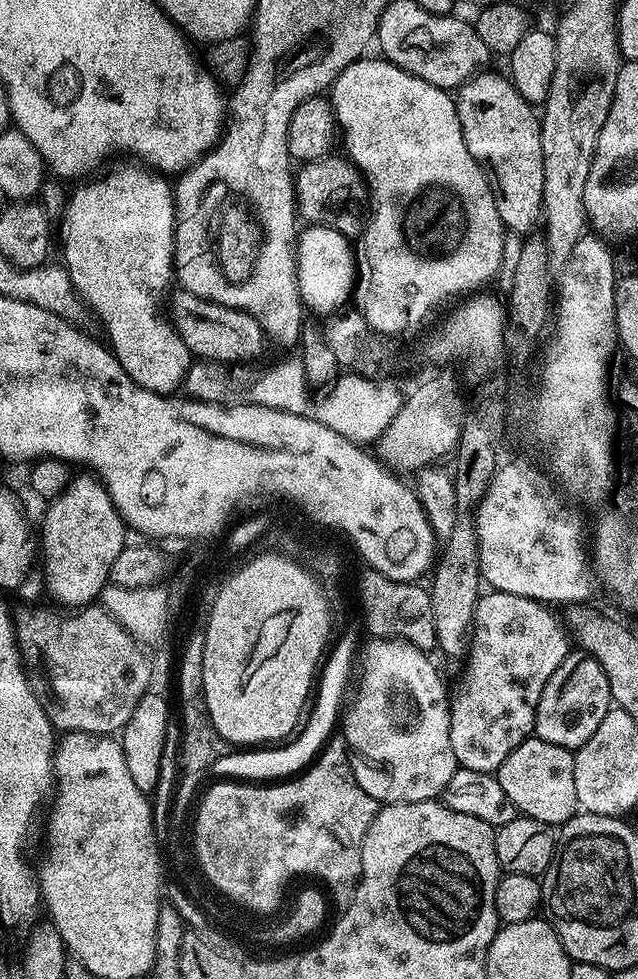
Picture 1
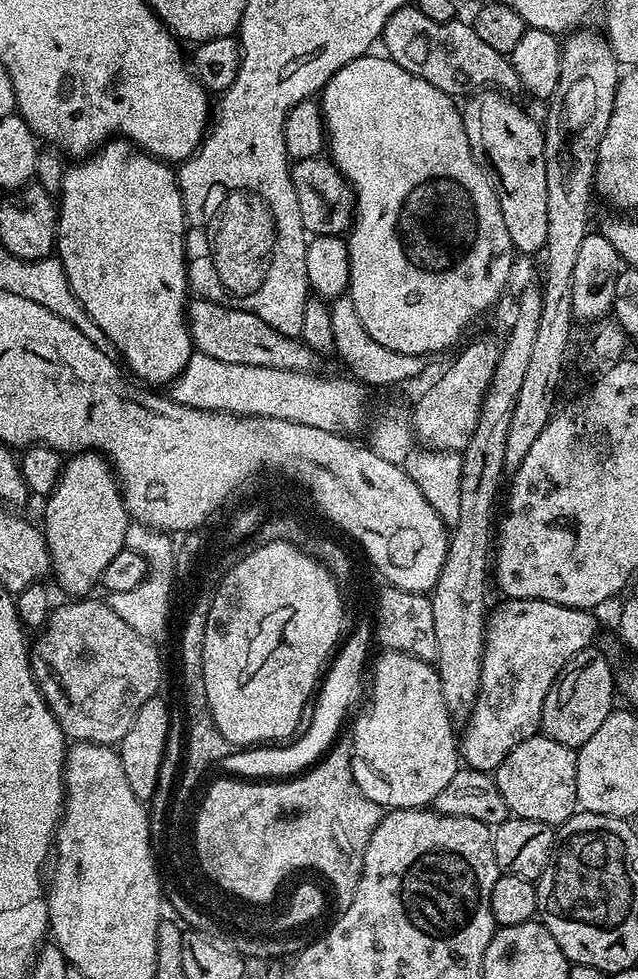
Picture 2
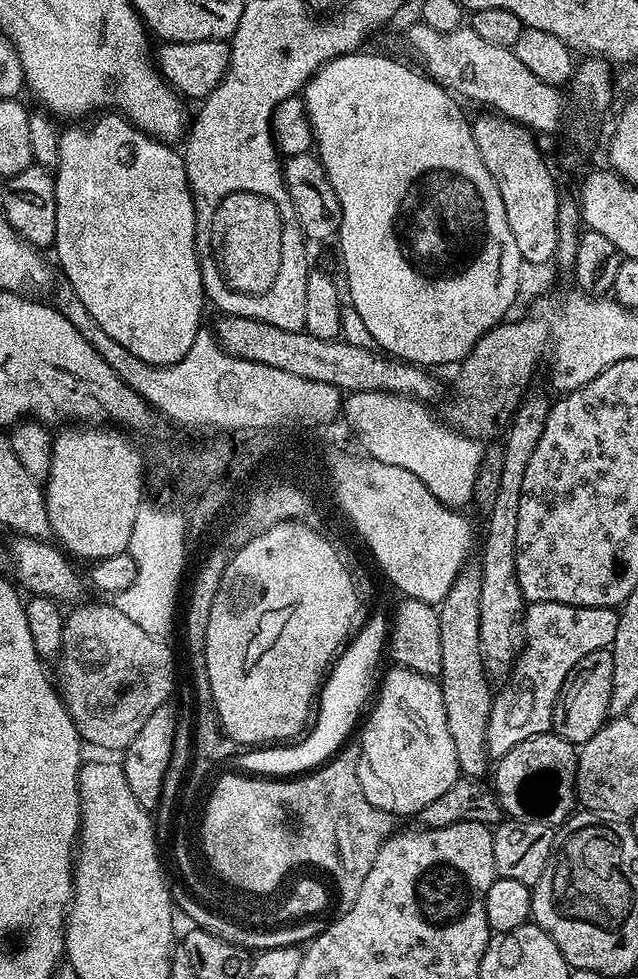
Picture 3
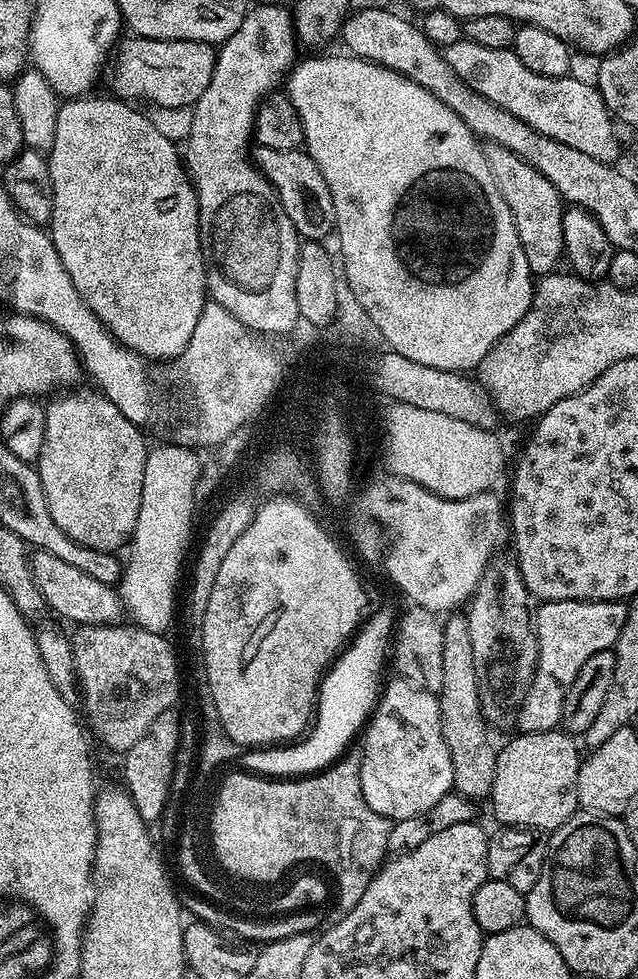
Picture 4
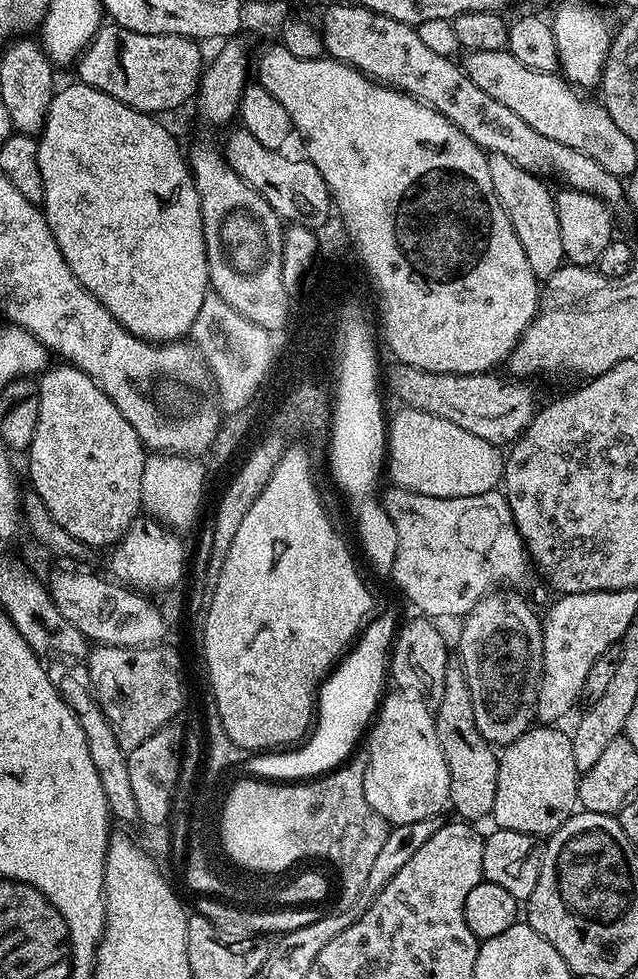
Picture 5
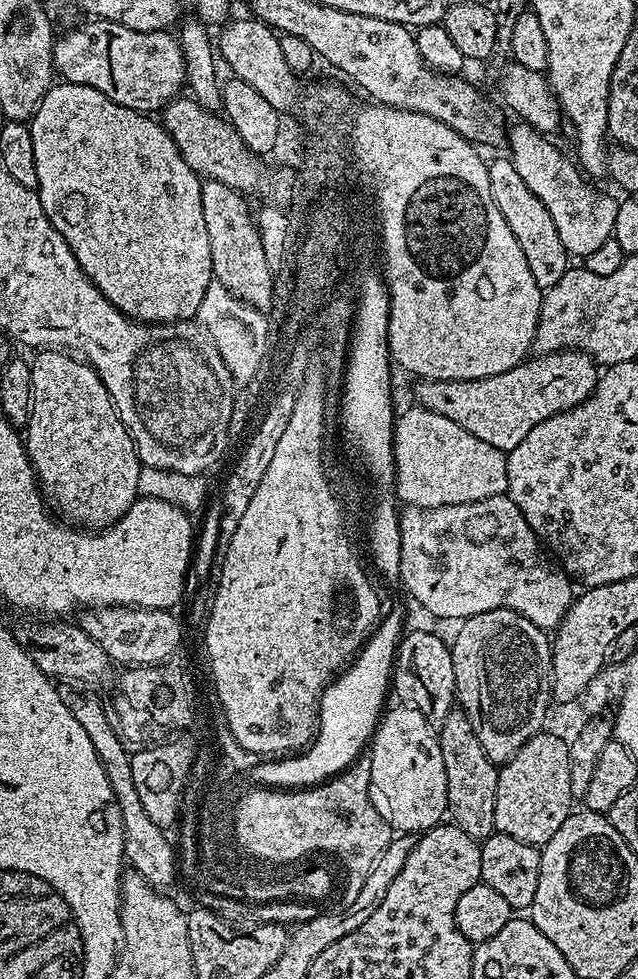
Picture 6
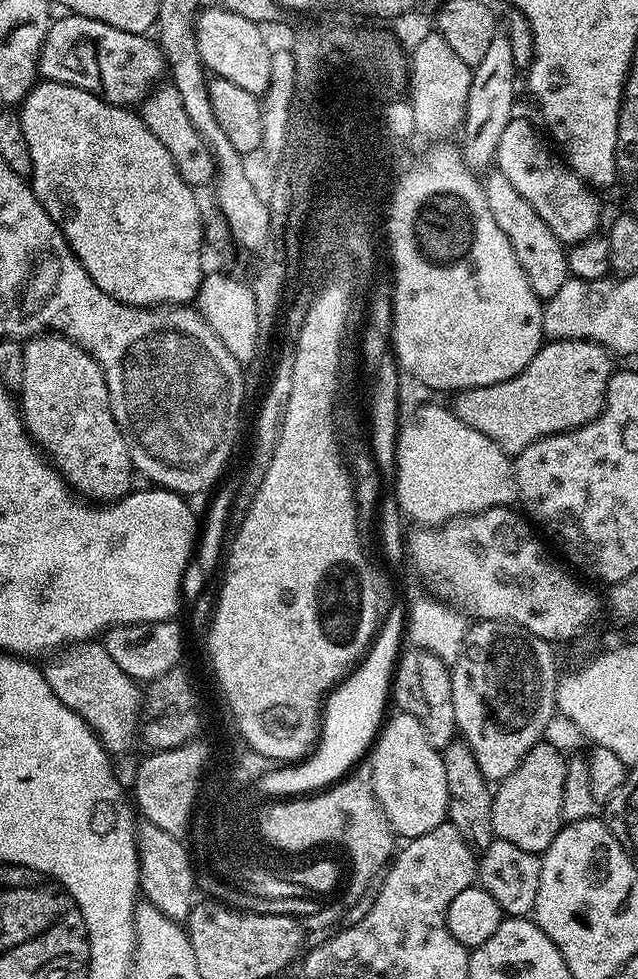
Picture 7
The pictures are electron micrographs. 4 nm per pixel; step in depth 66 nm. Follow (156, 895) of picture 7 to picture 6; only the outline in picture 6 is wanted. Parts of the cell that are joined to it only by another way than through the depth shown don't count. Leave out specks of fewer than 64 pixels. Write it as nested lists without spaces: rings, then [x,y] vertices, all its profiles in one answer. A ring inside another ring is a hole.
[[[68,690],[63,693],[70,714],[86,730],[90,743],[94,746],[94,754],[102,762],[106,770],[106,778],[110,778],[110,790],[114,790],[114,798],[118,802],[118,810],[122,810],[122,826],[124,827],[124,859],[130,865],[131,871],[138,873],[148,885],[157,890],[168,890],[172,883],[178,880],[177,849],[173,841],[168,841],[169,833],[152,821],[150,814],[138,799],[138,790],[134,786],[134,774],[130,774],[132,757],[125,741],[120,739],[116,725],[110,719],[107,707],[100,705],[96,696],[87,696],[84,690]]]

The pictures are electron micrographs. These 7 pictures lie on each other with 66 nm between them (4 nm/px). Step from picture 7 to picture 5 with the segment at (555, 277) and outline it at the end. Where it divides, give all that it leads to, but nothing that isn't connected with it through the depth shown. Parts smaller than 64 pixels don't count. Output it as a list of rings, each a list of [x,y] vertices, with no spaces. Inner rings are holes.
[[[489,152],[487,158],[490,182],[494,182],[494,194],[498,194],[498,202],[506,210],[514,226],[514,234],[518,234],[518,242],[522,242],[522,250],[526,253],[526,262],[530,262],[530,270],[536,275],[537,281],[549,280],[565,263],[553,189],[548,189],[537,173],[522,170],[517,164],[510,162],[506,154]]]

